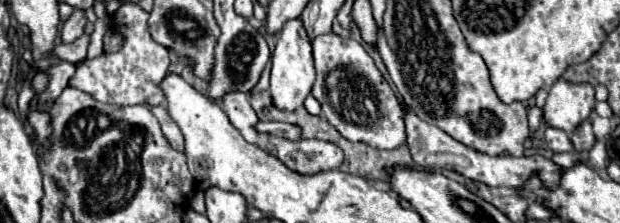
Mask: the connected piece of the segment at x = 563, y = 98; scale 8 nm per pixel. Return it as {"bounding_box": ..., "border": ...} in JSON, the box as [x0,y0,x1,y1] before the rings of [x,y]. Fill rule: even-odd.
{"bounding_box":[543,78,595,134],"border":[[[559,78],[545,100],[543,118],[551,128],[571,134],[583,120],[589,118],[595,106],[595,90],[591,84],[573,84]]]}

